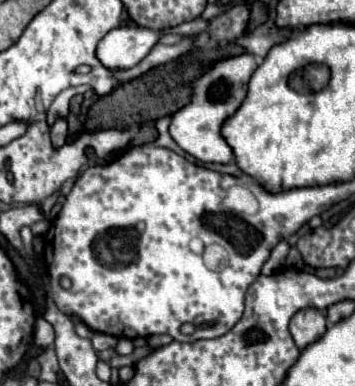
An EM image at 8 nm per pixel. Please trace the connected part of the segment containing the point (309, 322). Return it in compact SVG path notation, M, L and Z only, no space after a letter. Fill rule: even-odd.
M305 308L291 318L289 332L297 344L297 348L305 348L315 342L327 328L327 318L317 308Z

